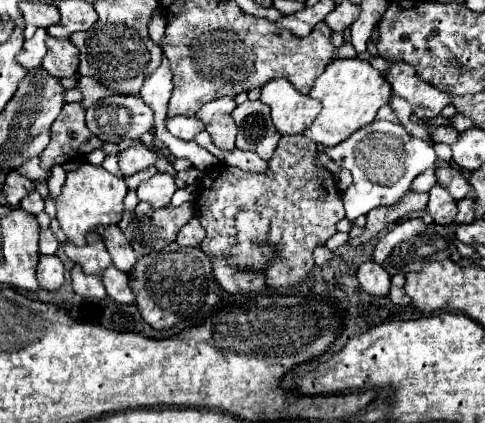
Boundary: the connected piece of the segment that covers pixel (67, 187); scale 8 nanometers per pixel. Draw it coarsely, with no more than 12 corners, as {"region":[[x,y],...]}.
{"region":[[102,166],[68,172],[58,222],[76,246],[118,224],[126,182]]}

